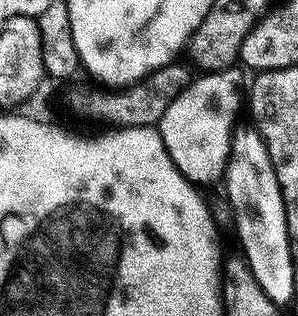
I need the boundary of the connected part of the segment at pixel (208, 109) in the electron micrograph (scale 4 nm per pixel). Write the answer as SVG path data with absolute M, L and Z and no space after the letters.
M231 66L217 73L202 74L197 80L194 78L165 109L158 123L159 134L162 136L166 150L169 151L170 158L191 184L203 187L205 183L211 183L218 178L220 180L226 172L227 157L231 149L231 135L235 127L233 121L239 109L238 89L243 79L242 72L244 73L242 68Z

